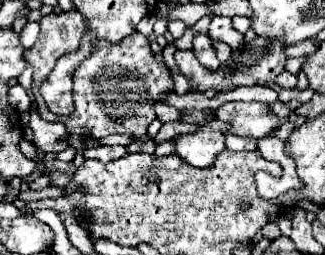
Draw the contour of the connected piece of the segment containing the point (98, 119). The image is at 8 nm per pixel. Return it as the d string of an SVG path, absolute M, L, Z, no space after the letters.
M133 32L133 36L127 36L121 44L109 44L107 40L97 40L97 44L93 44L93 54L73 74L73 114L51 118L49 112L41 112L41 108L39 114L45 120L63 122L71 134L95 140L109 134L145 136L147 126L155 120L155 112L153 108L137 108L137 100L157 100L169 90L173 90L169 68L155 58L149 40Z

